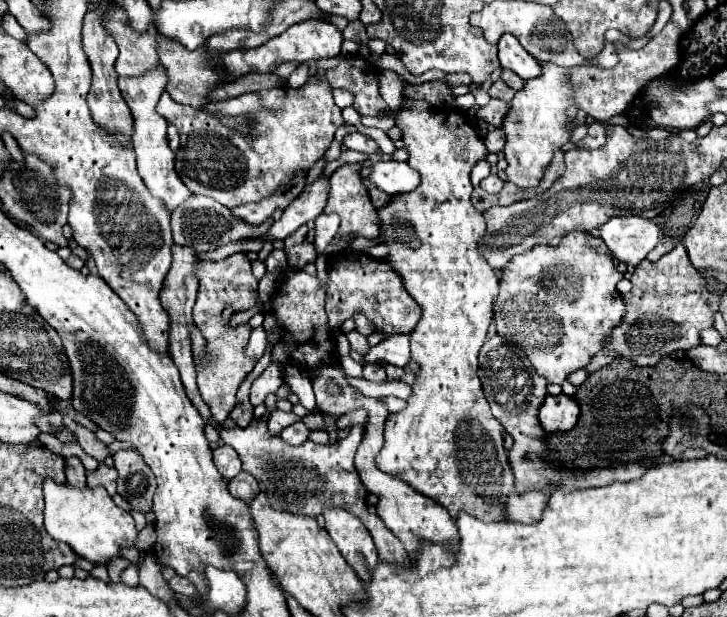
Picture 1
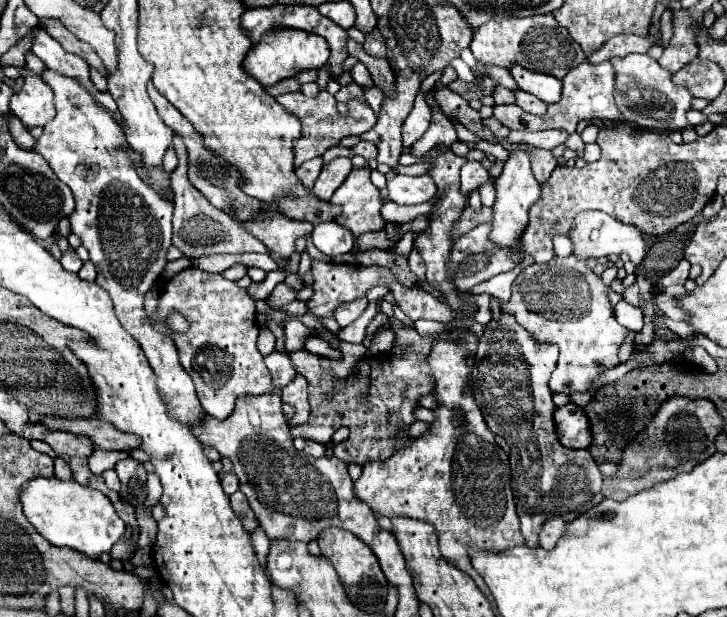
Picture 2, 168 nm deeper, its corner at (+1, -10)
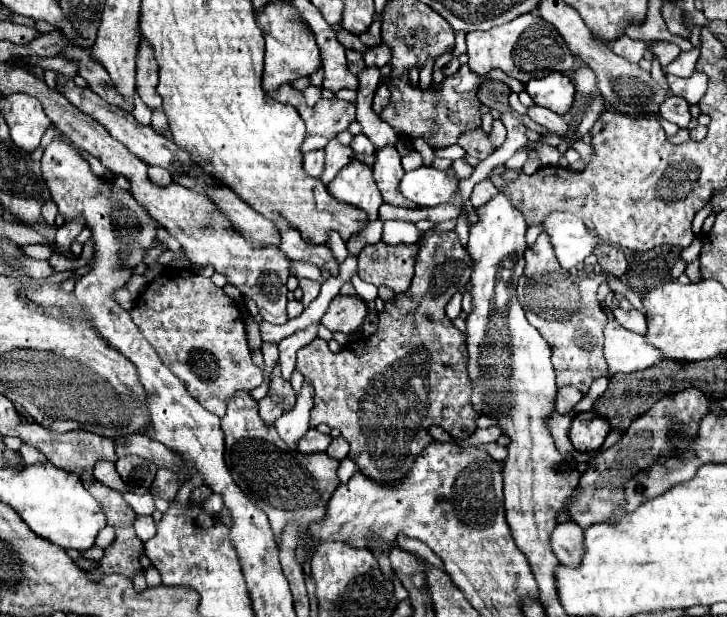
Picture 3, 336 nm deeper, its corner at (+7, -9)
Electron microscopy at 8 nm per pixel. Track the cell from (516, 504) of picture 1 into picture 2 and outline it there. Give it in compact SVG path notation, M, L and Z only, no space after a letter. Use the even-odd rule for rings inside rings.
M551 518L543 524L541 528L541 534L539 534L539 540L541 540L541 548L545 550L551 550L557 546L559 538L565 536L565 522L561 518Z

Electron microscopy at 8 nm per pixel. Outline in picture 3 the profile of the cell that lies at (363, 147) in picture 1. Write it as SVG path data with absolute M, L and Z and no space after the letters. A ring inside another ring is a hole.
M359 133L357 137L353 137L353 141L351 141L351 149L353 149L355 153L363 153L363 155L373 155L373 153L375 153L373 143L371 143L363 133Z

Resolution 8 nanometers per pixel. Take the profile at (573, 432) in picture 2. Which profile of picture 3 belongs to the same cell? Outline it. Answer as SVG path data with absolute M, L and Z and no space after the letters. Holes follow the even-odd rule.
M587 411L587 413L577 413L573 417L569 439L575 451L595 451L603 445L609 431L611 427L607 425L607 421L603 421L593 411Z

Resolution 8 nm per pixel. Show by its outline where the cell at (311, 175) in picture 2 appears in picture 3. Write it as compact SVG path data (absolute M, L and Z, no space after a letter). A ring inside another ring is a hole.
M321 149L305 153L303 155L303 169L305 169L305 173L311 175L311 177L319 177L321 169L323 169L323 161L325 161L325 153Z

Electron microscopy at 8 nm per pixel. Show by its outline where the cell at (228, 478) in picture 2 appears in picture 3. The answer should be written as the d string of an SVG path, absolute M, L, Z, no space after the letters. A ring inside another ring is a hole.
M211 495L211 497L205 501L205 507L207 507L207 511L209 511L213 517L219 519L219 513L221 513L221 509L223 509L223 497L221 497L221 495Z

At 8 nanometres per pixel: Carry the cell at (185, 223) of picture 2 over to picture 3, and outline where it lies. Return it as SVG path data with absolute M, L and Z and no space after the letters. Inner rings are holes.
M155 111L153 113L153 119L151 119L151 127L159 133L159 135L165 135L165 137L171 137L171 131L169 131L169 123L167 123L167 117L163 111Z

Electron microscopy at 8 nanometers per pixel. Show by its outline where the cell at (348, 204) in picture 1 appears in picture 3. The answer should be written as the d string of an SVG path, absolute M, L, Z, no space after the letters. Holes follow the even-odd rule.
M353 159L345 165L337 177L327 185L329 193L335 199L341 199L353 207L359 207L367 213L367 221L377 221L377 211L383 203L381 191L375 187L373 171L365 163Z

